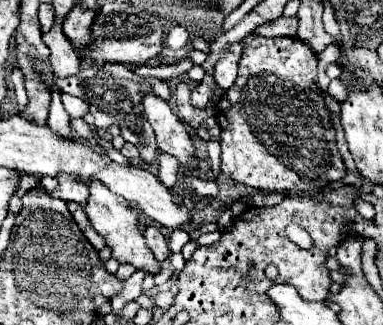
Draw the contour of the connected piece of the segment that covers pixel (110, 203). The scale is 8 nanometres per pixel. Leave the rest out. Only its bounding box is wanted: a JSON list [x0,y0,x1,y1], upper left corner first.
[84,181,162,275]

